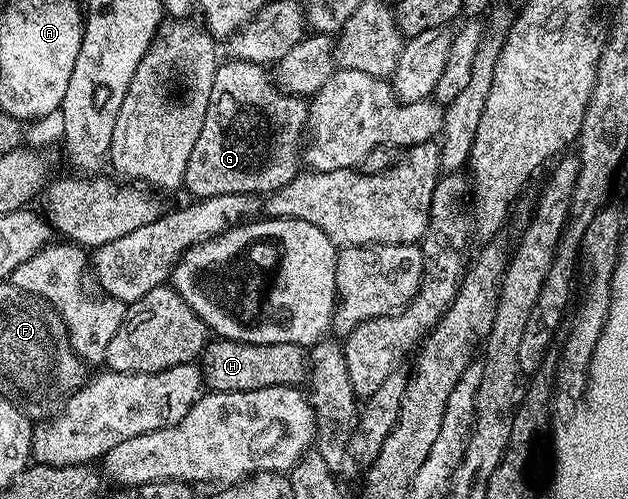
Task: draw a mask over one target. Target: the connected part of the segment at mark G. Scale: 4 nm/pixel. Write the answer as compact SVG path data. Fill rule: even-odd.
M228 58L221 63L214 74L214 86L210 90L210 102L206 106L206 122L202 122L202 134L198 134L198 142L194 142L194 150L190 153L190 162L186 162L186 174L183 187L188 188L189 197L205 200L211 196L222 194L271 194L277 189L289 184L302 168L302 137L308 126L309 101L303 96L292 96L289 92L281 92L275 79L270 75L269 69L262 64L255 64L246 60Z

